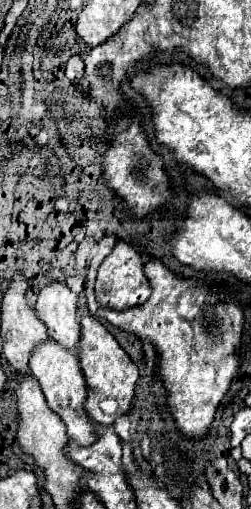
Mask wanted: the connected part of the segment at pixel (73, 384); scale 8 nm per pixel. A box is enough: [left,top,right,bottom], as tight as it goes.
[28,338,96,446]

